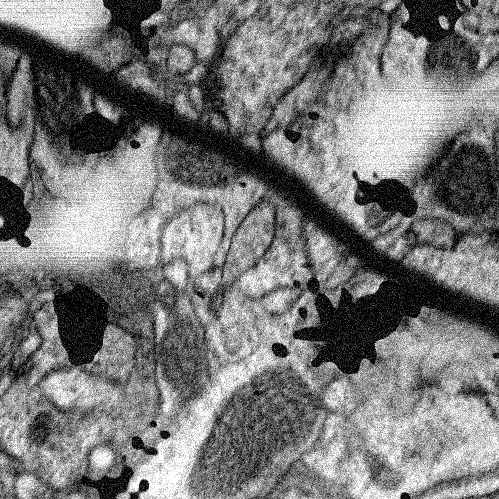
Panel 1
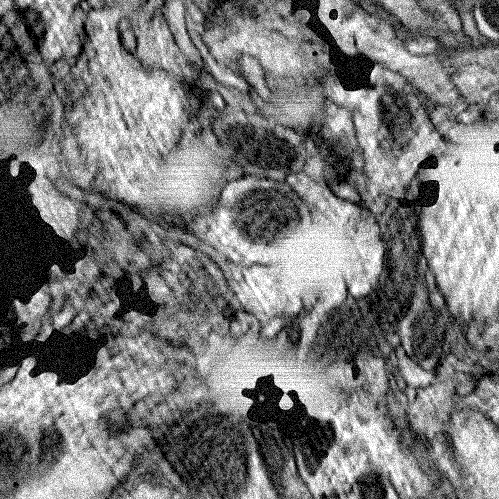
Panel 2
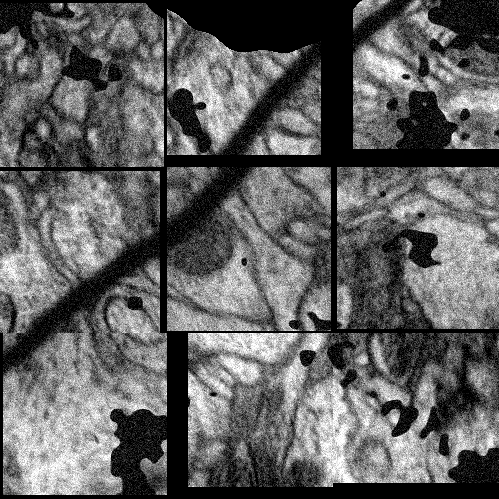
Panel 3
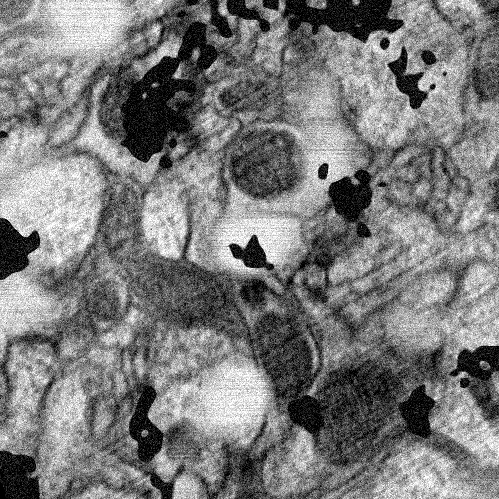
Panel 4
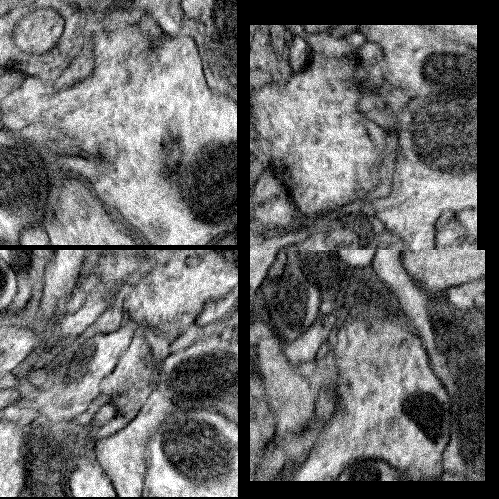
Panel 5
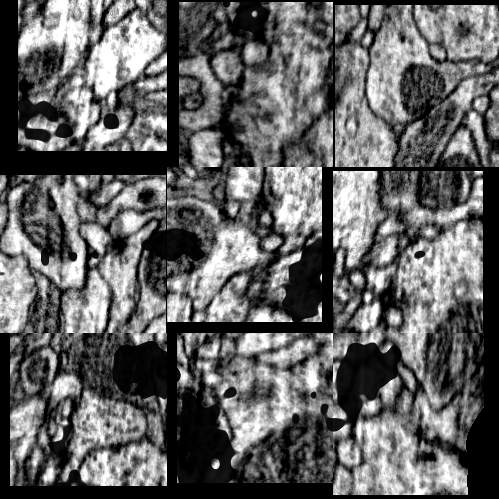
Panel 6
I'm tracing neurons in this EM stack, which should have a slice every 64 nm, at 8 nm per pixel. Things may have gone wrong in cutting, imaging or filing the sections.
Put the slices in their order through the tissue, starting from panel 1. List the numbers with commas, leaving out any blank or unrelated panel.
1, 6, 4, 2, 5, 3

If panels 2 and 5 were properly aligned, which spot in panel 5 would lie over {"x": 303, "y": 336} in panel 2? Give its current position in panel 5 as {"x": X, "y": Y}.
{"x": 421, "y": 308}

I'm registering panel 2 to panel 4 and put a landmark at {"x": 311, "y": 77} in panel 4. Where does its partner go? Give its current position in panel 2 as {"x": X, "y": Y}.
{"x": 200, "y": 127}

